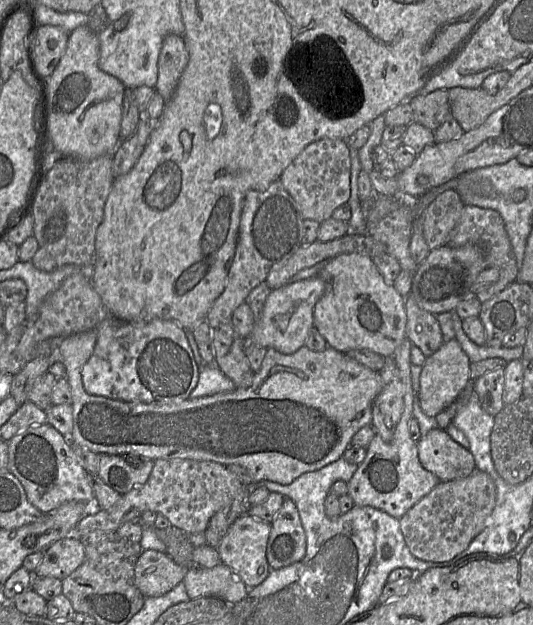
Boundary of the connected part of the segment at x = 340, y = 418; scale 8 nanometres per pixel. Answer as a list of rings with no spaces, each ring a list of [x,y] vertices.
[[[97,327],[66,336],[62,338],[57,344],[59,361],[62,362],[65,366],[65,378],[69,383],[72,395],[71,406],[73,409],[73,429],[69,437],[69,441],[86,447],[97,454],[108,453],[116,455],[132,455],[151,460],[185,458],[213,461],[225,466],[230,464],[238,464],[248,470],[254,484],[259,484],[261,481],[269,480],[282,485],[287,485],[292,483],[302,474],[319,470],[322,467],[341,458],[345,450],[351,446],[350,443],[354,434],[362,427],[371,425],[372,404],[382,388],[381,378],[377,371],[374,371],[360,364],[356,360],[347,356],[345,353],[342,353],[331,347],[327,347],[323,351],[312,351],[306,346],[303,346],[293,354],[283,354],[274,348],[267,348],[267,352],[262,362],[261,368],[255,372],[251,385],[246,388],[236,388],[232,392],[218,393],[200,398],[187,398],[184,400],[174,401],[144,403],[138,401],[115,400],[88,393],[85,390],[82,382],[81,369],[91,356],[96,344],[96,340]]]

